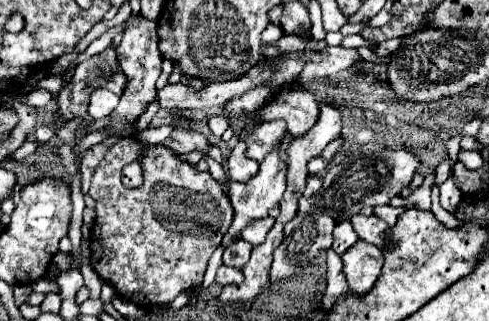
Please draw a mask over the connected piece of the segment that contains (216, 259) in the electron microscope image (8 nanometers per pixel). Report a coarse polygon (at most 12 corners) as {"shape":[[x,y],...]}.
{"shape":[[223,247],[211,256],[201,288],[188,293],[190,299],[197,297],[214,281],[218,268],[223,264]]}

